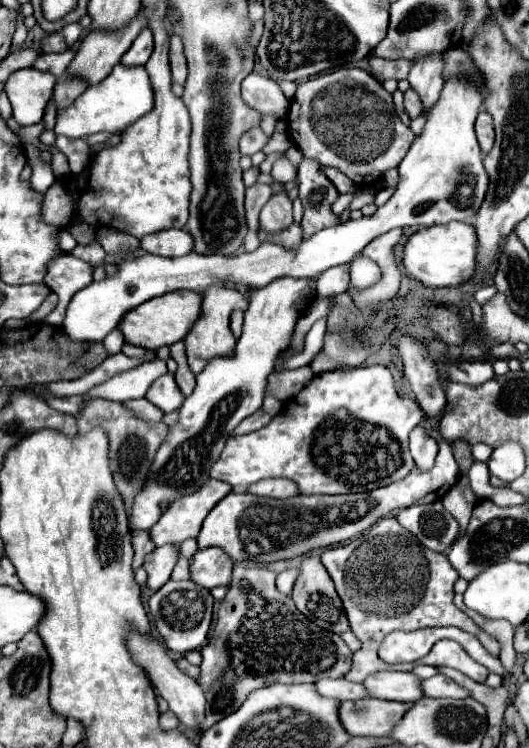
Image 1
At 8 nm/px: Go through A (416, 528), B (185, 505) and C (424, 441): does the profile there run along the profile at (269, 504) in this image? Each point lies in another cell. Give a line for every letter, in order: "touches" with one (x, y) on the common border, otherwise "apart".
A: touches (416, 504)
B: touches (209, 511)
C: touches (433, 463)

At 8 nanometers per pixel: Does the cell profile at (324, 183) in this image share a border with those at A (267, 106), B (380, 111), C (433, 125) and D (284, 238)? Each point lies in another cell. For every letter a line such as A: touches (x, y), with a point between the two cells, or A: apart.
A: apart
B: touches (313, 159)
C: touches (320, 230)
D: touches (302, 230)

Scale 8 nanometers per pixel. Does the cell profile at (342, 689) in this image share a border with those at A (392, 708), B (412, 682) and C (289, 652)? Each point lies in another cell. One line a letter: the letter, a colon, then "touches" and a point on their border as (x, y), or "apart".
A: touches (354, 700)
B: touches (365, 688)
C: touches (329, 677)

